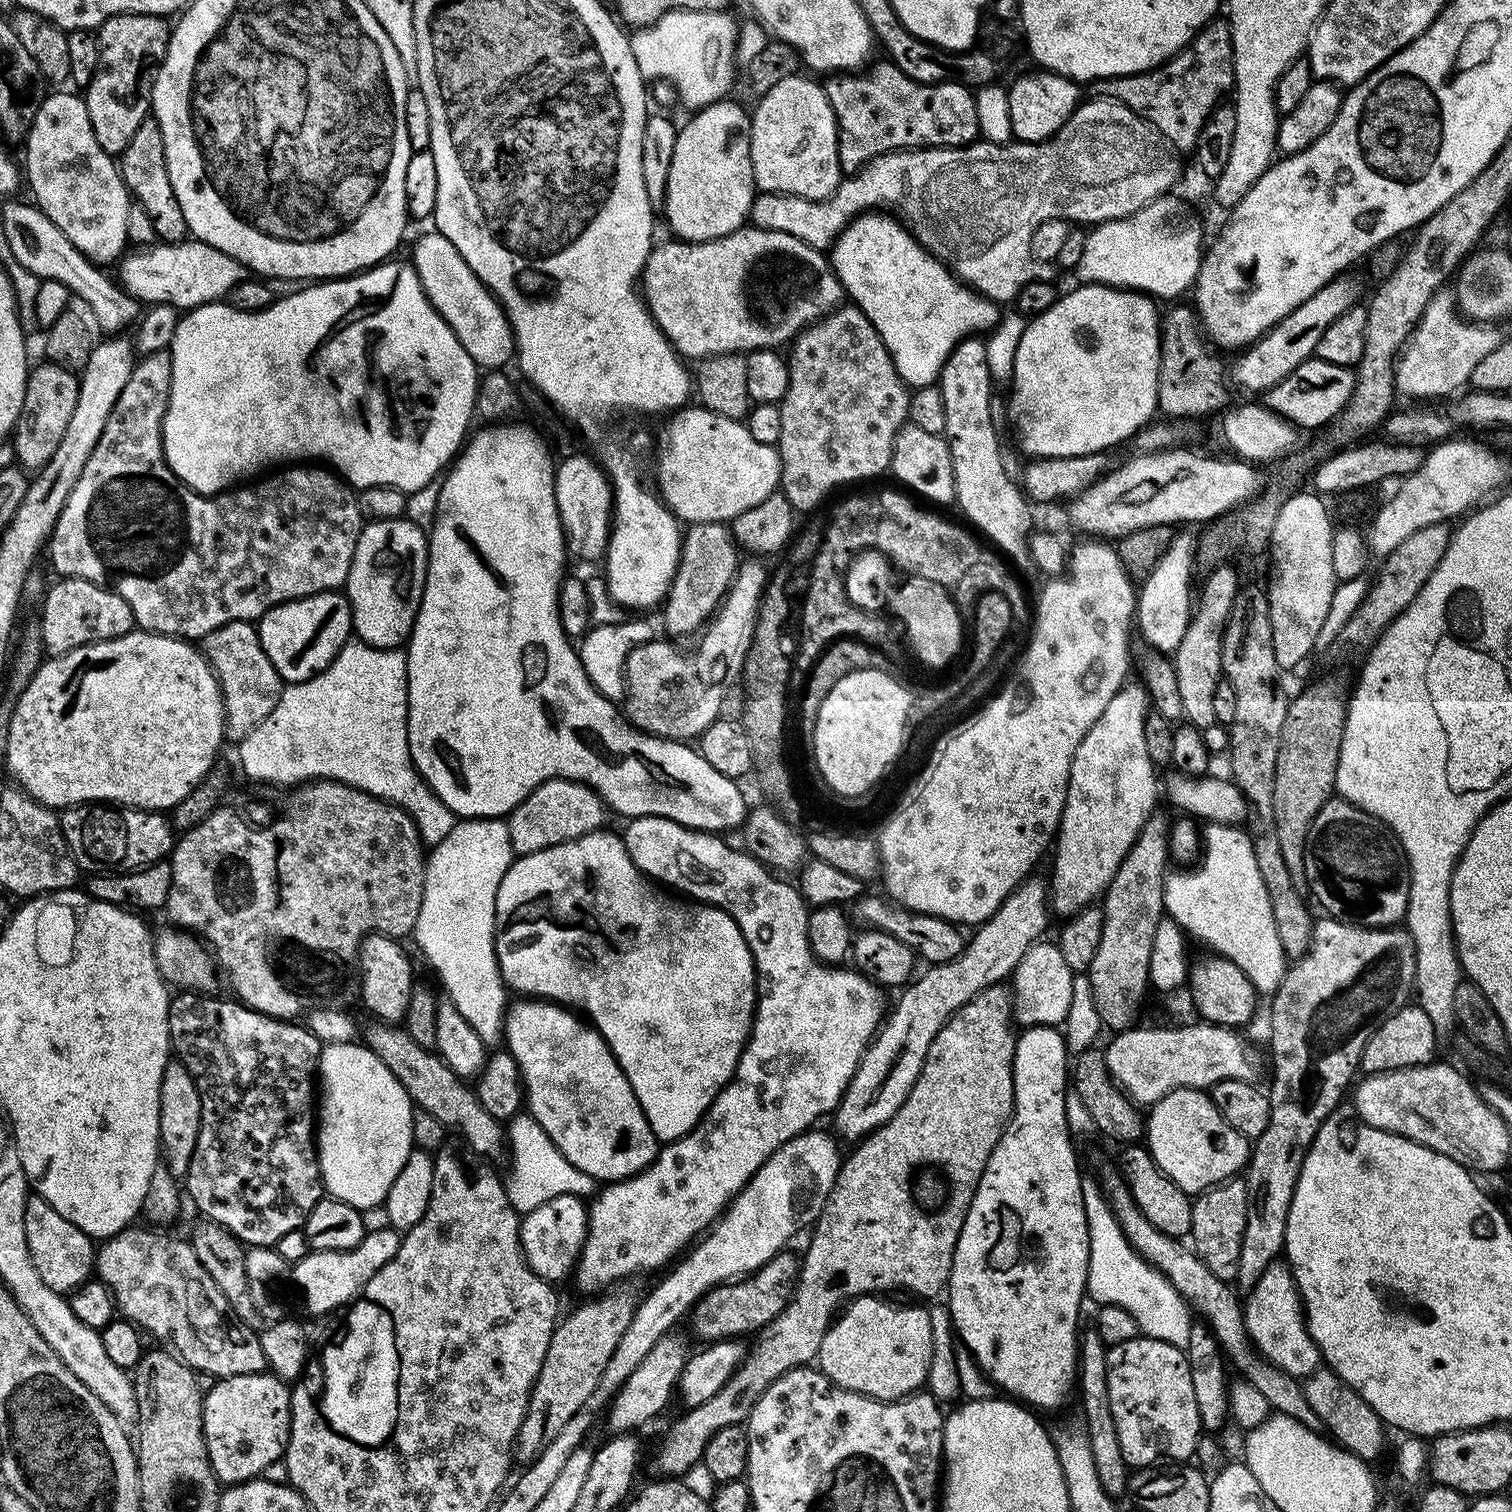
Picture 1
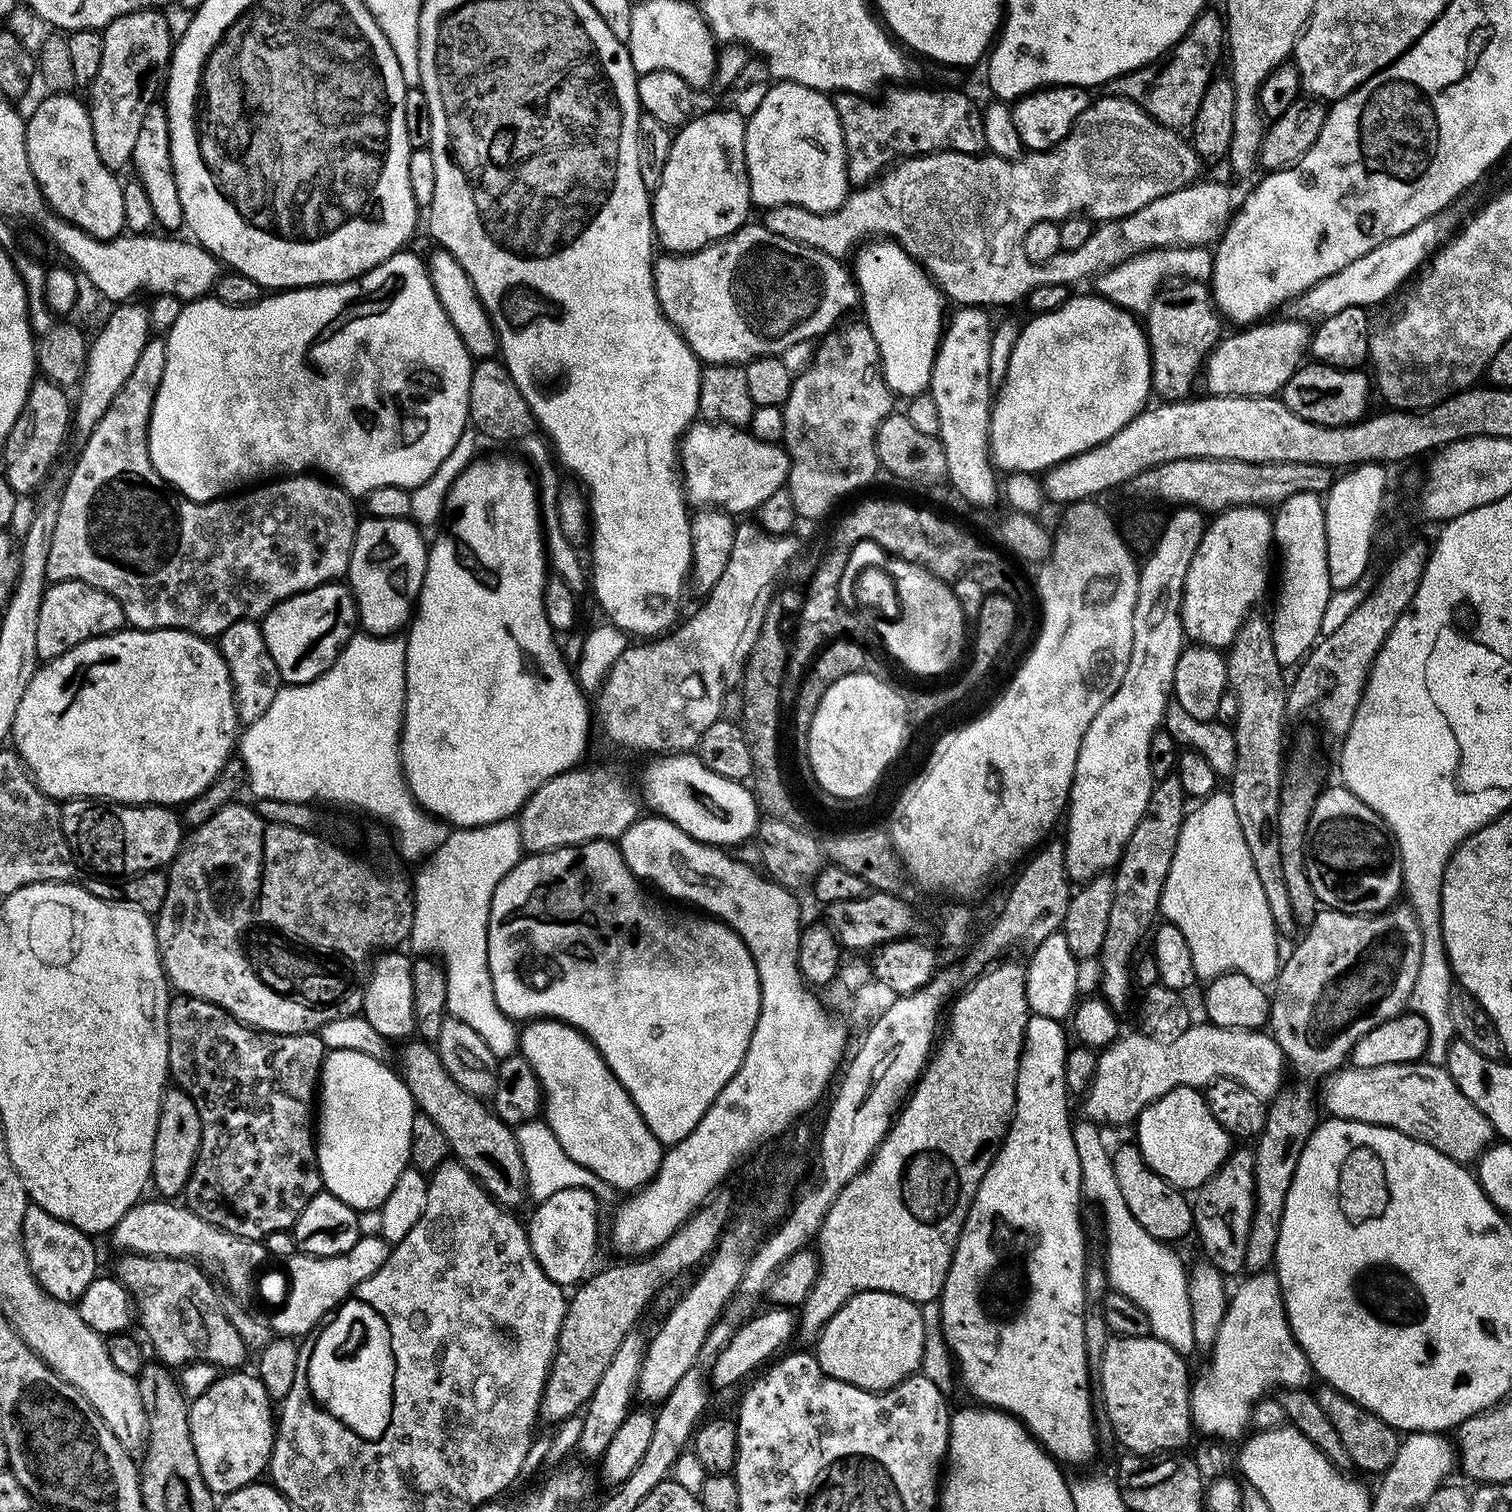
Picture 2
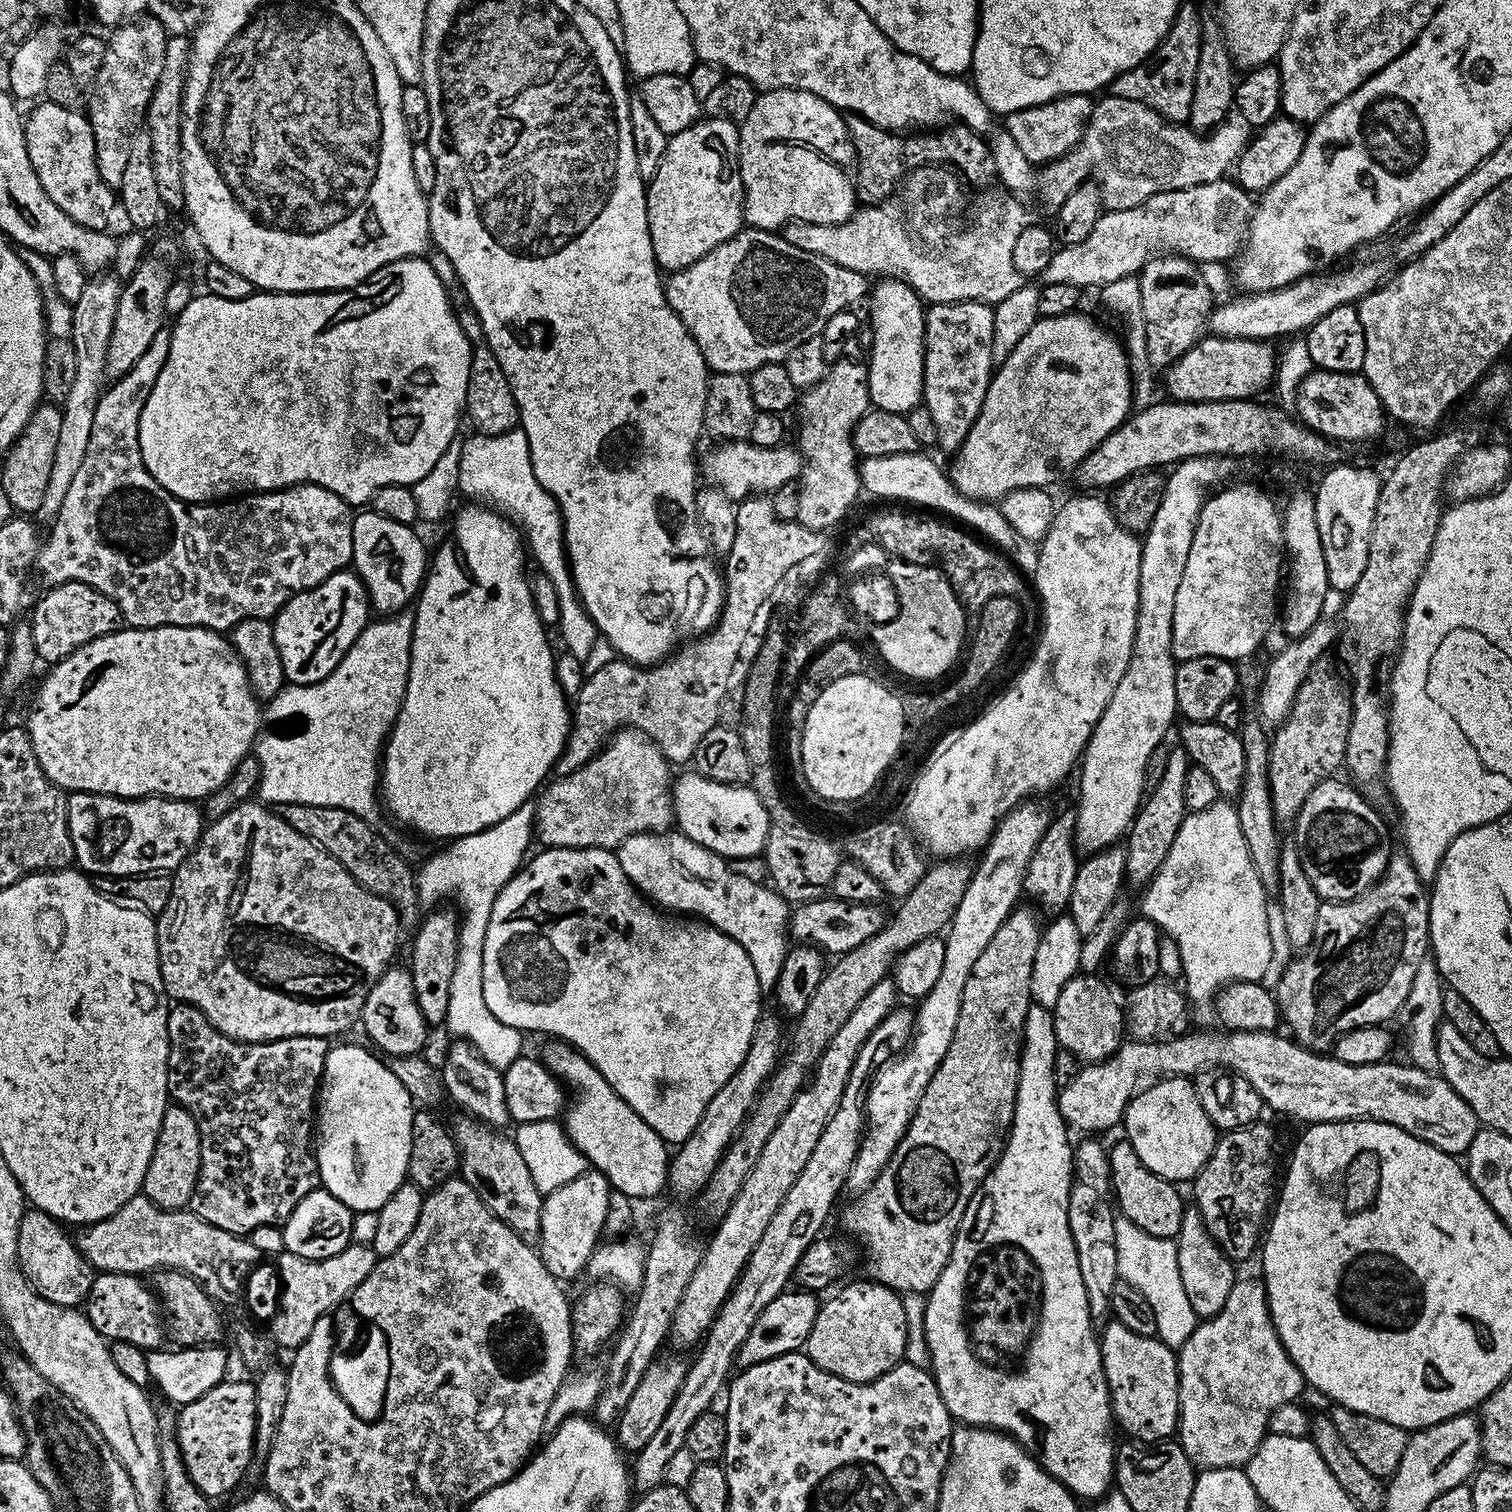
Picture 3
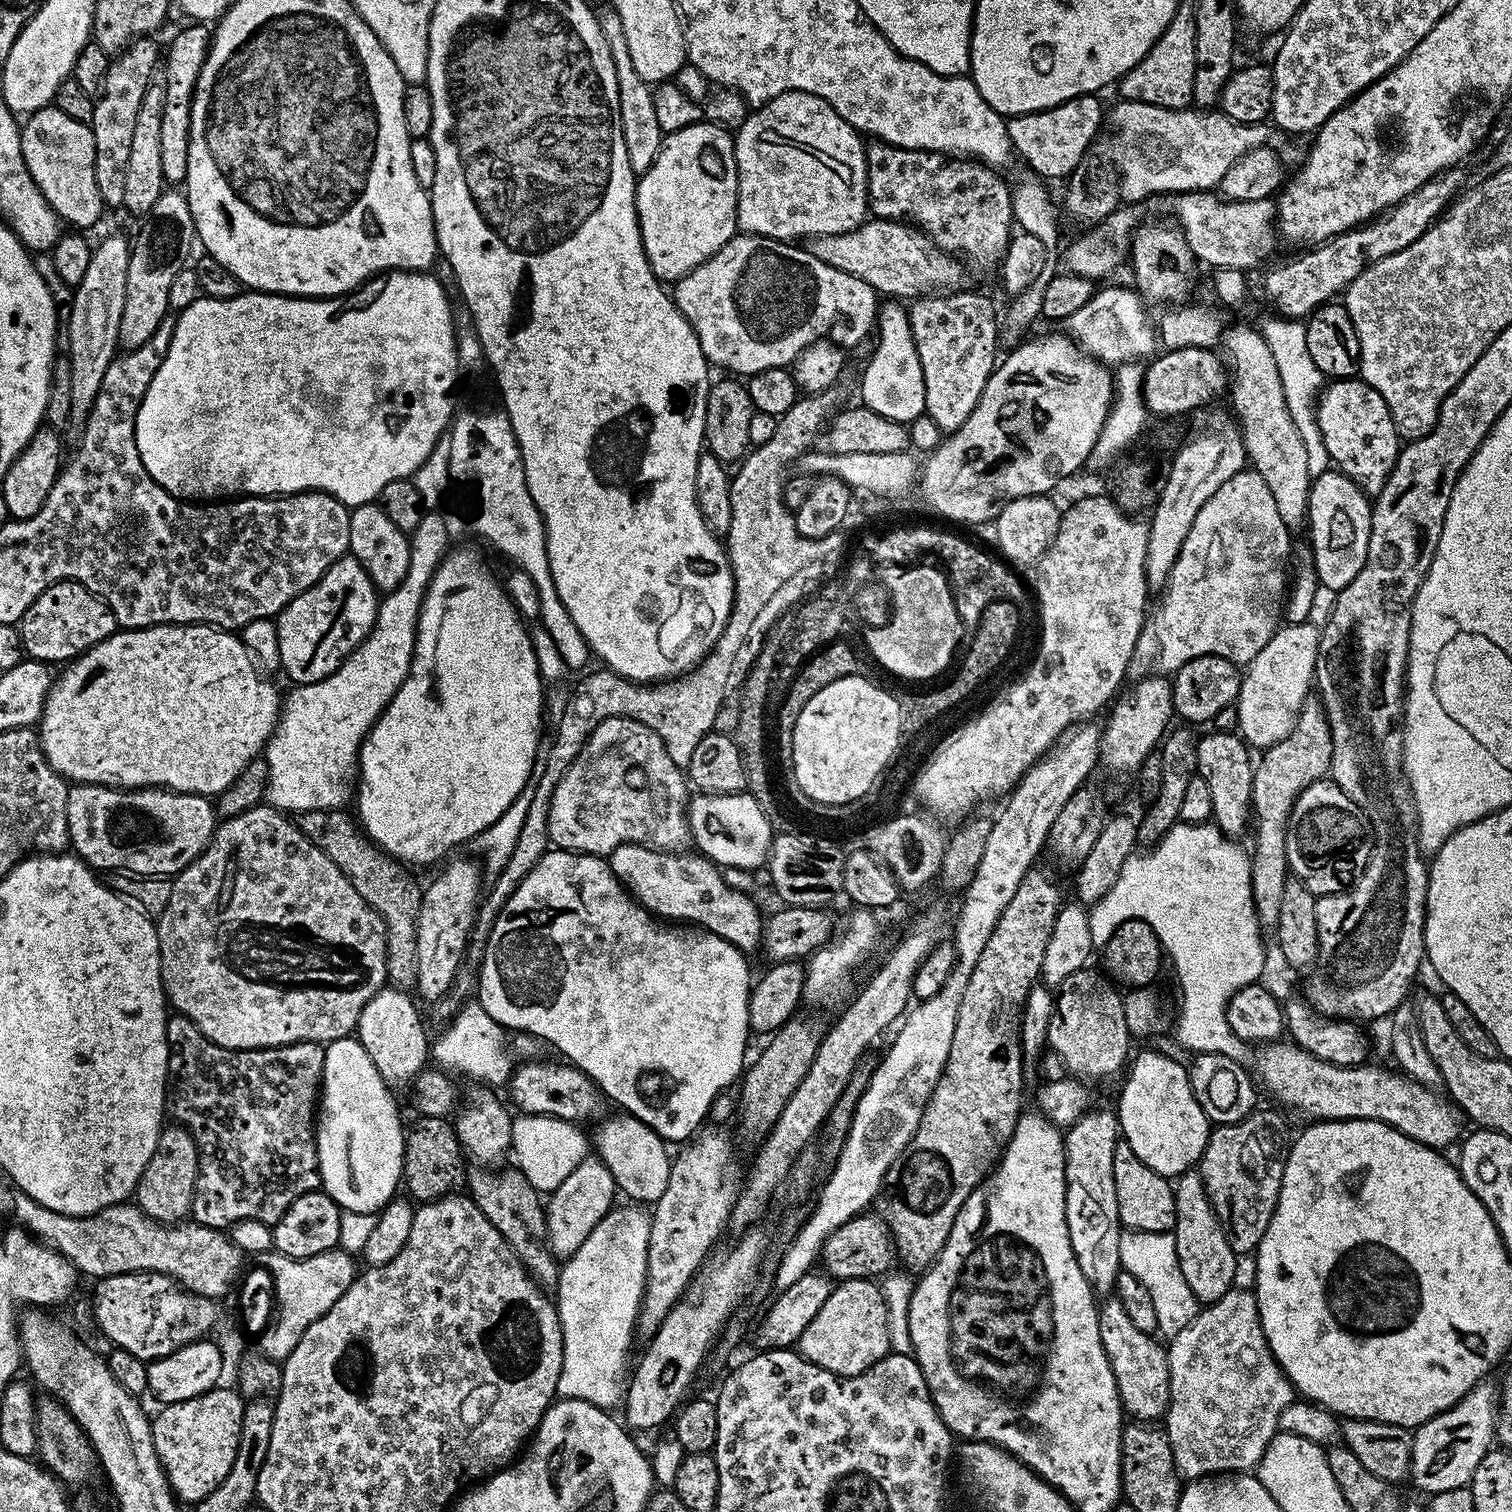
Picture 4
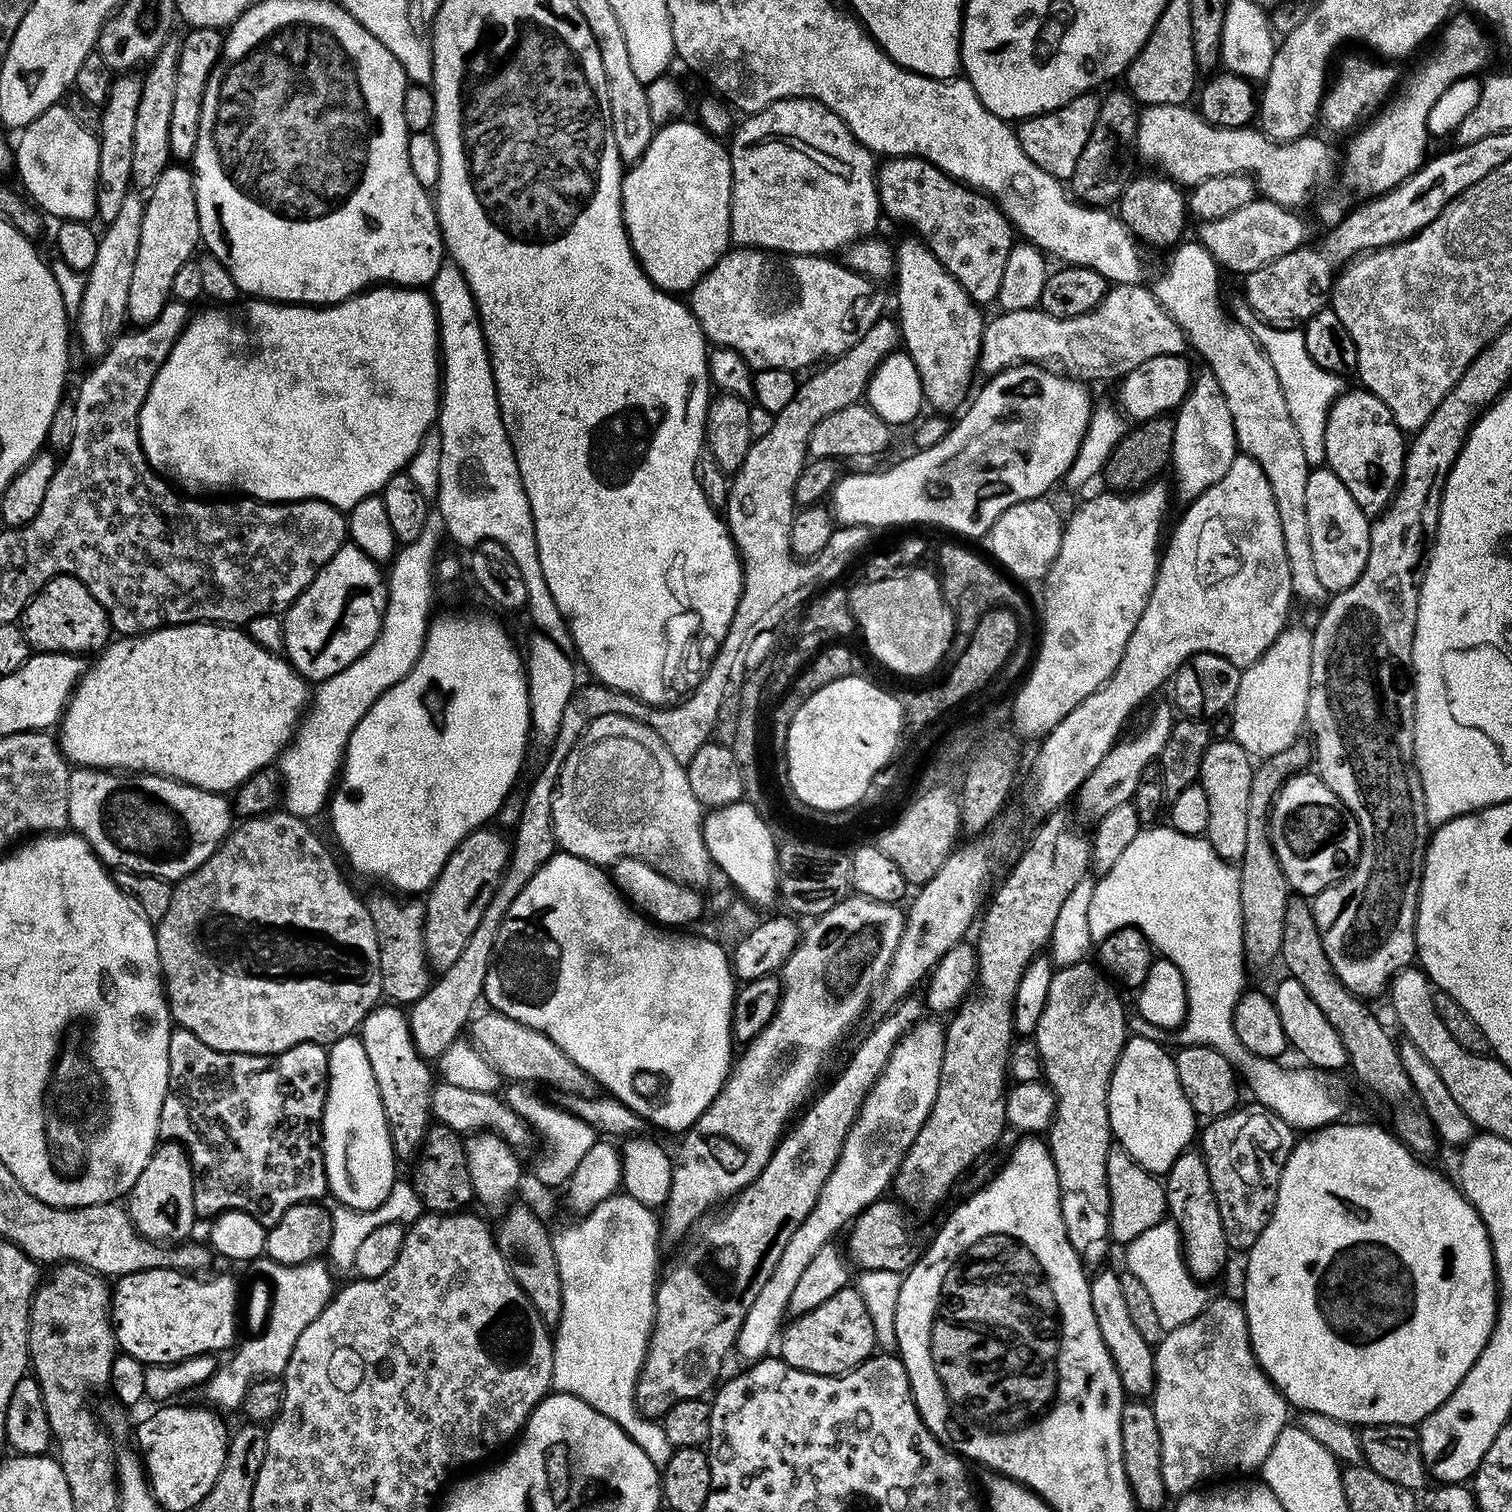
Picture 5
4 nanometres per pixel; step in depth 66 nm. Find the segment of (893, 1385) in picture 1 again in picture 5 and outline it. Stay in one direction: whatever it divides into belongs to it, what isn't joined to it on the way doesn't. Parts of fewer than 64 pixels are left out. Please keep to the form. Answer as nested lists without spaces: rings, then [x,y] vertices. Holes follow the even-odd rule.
[[[855,1287],[838,1290],[836,1294],[826,1298],[822,1306],[814,1306],[814,1310],[795,1317],[791,1322],[793,1324],[789,1328],[787,1325],[779,1337],[778,1356],[792,1368],[814,1374],[840,1376],[843,1372],[851,1372],[853,1368],[857,1368],[863,1360],[877,1351],[874,1322],[870,1322],[866,1302]]]

